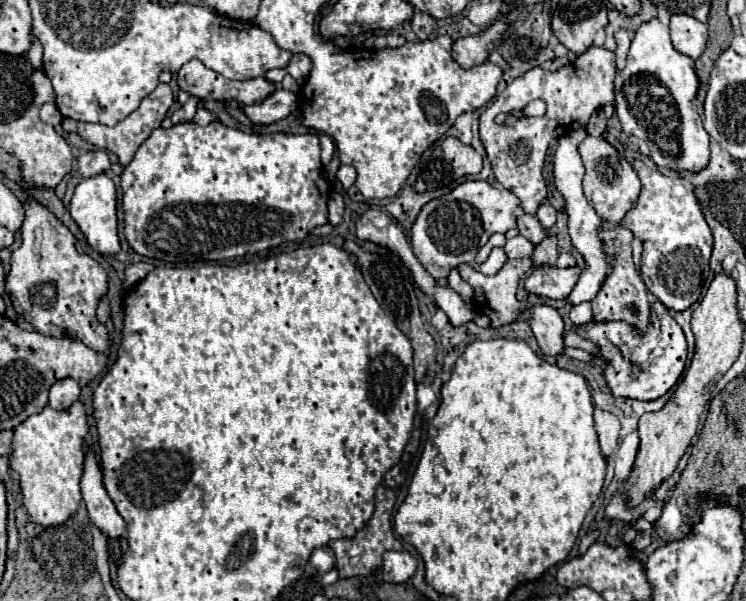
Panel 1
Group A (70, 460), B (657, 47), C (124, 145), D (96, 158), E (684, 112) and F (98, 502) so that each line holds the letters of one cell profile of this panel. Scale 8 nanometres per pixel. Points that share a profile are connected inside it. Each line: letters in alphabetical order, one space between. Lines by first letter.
A
B E
C
D
F

